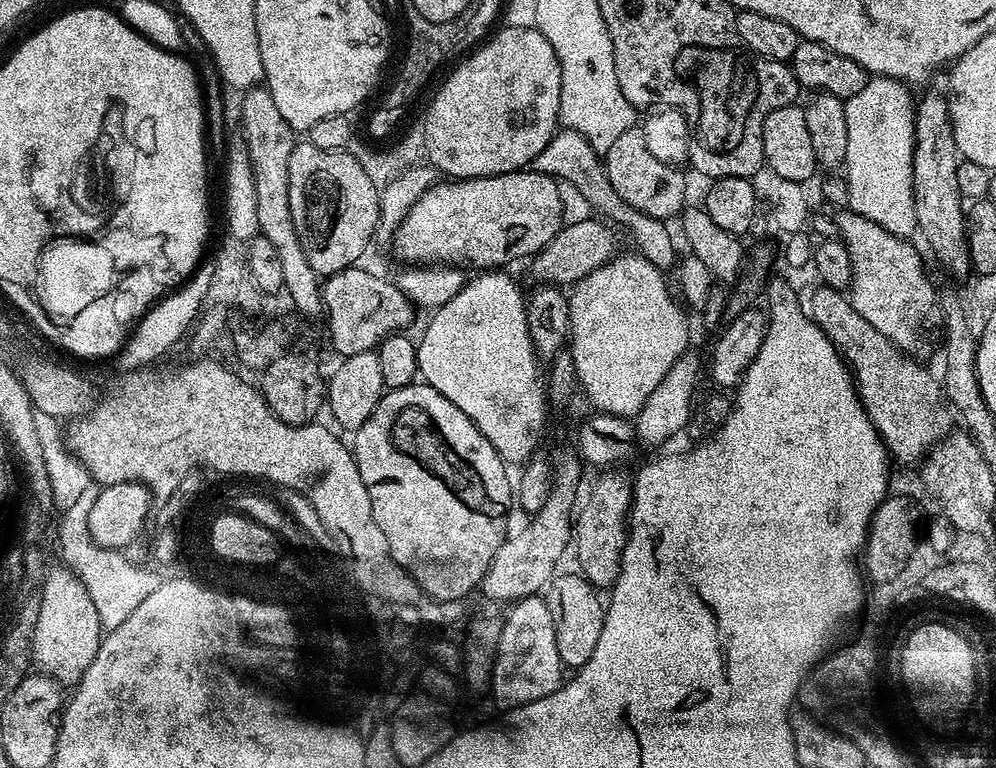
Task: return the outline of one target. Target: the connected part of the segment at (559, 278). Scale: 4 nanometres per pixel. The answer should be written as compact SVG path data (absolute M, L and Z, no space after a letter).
M593 219L565 223L560 232L550 238L546 247L531 257L532 276L536 282L553 286L575 286L582 278L586 278L586 274L598 270L617 255L616 236L611 232L613 229L603 219Z

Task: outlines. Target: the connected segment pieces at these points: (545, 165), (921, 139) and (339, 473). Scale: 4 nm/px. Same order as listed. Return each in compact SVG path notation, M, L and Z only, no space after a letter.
M559 129L551 142L543 148L532 163L533 171L544 173L559 181L564 179L580 194L581 198L599 217L613 225L624 226L631 234L637 253L660 271L666 272L675 265L674 242L668 230L669 225L662 220L634 210L628 203L622 202L617 191L610 186L609 176L604 168L603 159L577 131Z
M928 96L915 105L916 145L912 159L912 197L916 211L916 227L932 247L940 264L952 276L967 277L972 272L968 253L968 236L964 233L966 204L958 190L956 166L958 153L952 137L952 119L948 116L947 99Z
M196 358L196 361L193 362L193 364L184 364L181 366L181 368L172 368L169 370L169 372L159 372L157 369L158 367L156 366L147 366L147 367L142 367L137 369L136 371L133 372L126 372L123 373L122 376L122 381L120 385L117 386L116 389L113 390L112 393L109 394L108 397L105 398L104 401L97 403L95 407L91 409L87 414L73 419L71 423L67 425L66 428L66 447L73 454L73 456L76 457L80 461L80 464L82 467L84 467L89 476L91 476L91 479L95 481L95 483L101 485L101 486L107 486L110 484L122 484L125 482L127 479L135 479L136 477L139 477L140 480L146 480L148 484L152 485L152 488L156 489L156 493L159 493L159 496L165 496L167 493L170 493L172 491L172 488L175 487L176 481L180 479L180 476L183 475L185 468L188 466L189 462L191 459L195 456L199 460L203 460L205 464L212 464L216 465L216 468L221 468L224 469L224 471L229 471L234 473L236 478L243 478L243 476L265 476L266 479L269 480L270 483L272 484L281 484L280 488L281 489L288 489L290 491L296 491L300 492L302 495L307 498L311 504L311 506L314 508L314 510L317 511L318 518L322 520L322 522L325 524L326 530L330 533L330 535L333 538L333 542L335 544L335 551L337 553L341 552L342 555L345 556L346 558L346 564L349 569L353 568L355 564L362 564L364 560L388 560L390 558L390 564L396 564L394 562L394 558L390 554L390 550L386 546L386 534L382 534L382 530L378 530L378 522L374 522L374 510L370 506L370 494L366 494L366 486L362 482L362 474L358 474L358 466L356 465L356 457L354 455L353 449L351 447L348 448L346 445L343 444L342 441L339 440L338 437L335 436L337 433L333 431L331 427L328 428L323 428L322 425L320 425L320 422L313 422L310 424L287 424L286 422L282 422L276 415L273 414L273 412L270 410L270 406L266 403L264 400L264 395L260 392L259 387L253 386L252 388L250 385L247 384L246 381L244 380L239 380L238 377L235 376L234 373L231 372L230 369L228 368L223 368L222 365L219 364L218 361L216 360L204 360L208 358Z

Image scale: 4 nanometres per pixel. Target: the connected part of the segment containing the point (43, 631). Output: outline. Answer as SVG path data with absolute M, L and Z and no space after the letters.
M57 567L43 579L40 590L41 609L30 637L30 660L37 673L51 676L61 686L75 686L80 683L90 662L94 662L98 654L102 627L98 611L82 582L71 569Z

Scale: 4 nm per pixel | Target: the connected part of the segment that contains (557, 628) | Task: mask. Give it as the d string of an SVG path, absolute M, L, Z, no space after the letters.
M556 574L543 593L546 606L550 606L550 622L554 622L554 642L558 642L558 658L565 669L575 670L590 662L590 654L598 643L604 625L605 601L601 593L580 574Z

